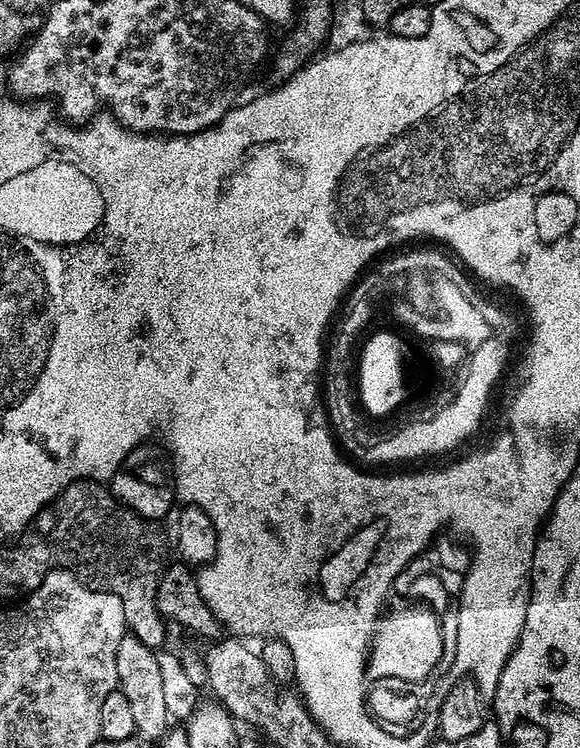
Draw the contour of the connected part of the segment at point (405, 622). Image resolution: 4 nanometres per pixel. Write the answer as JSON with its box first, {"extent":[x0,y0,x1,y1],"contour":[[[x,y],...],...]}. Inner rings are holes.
{"extent":[368,602,439,682],"contour":[[[408,602],[400,608],[393,608],[379,626],[374,638],[375,647],[368,658],[372,674],[422,682],[439,655],[439,631],[438,625],[424,604]]]}

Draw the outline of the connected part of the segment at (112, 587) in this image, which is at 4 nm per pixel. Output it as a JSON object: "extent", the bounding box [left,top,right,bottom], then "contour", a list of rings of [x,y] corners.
{"extent":[60,480,169,650],"contour":[[[88,480],[88,488],[78,488],[75,484],[68,485],[68,500],[64,500],[64,540],[72,540],[72,544],[76,544],[76,540],[88,540],[88,548],[84,548],[80,556],[64,556],[60,568],[74,570],[77,578],[90,590],[114,594],[114,598],[123,600],[127,631],[136,636],[138,642],[153,650],[163,649],[164,639],[168,636],[167,630],[164,629],[166,621],[156,605],[158,582],[169,559],[168,540],[160,527],[157,521],[144,520],[125,504],[118,503],[111,491],[99,480]]]}

